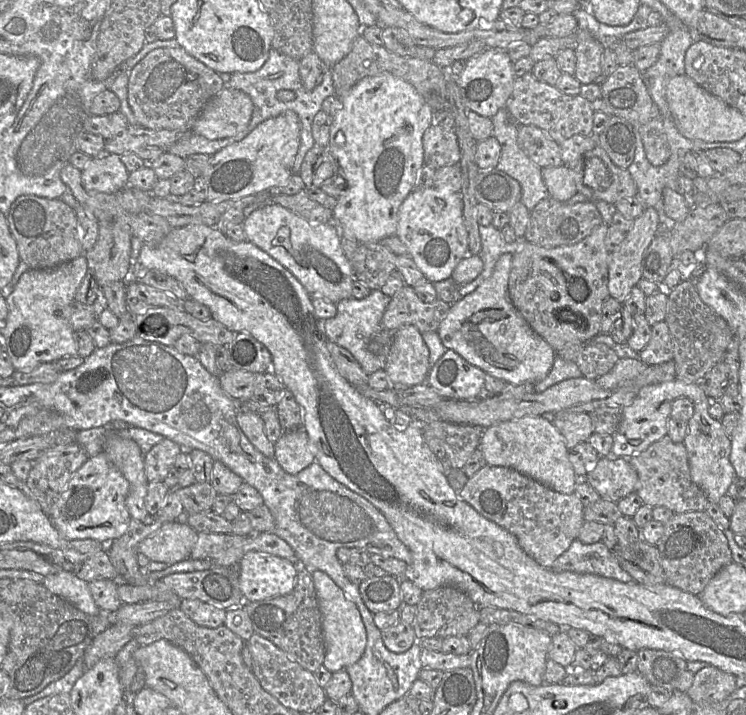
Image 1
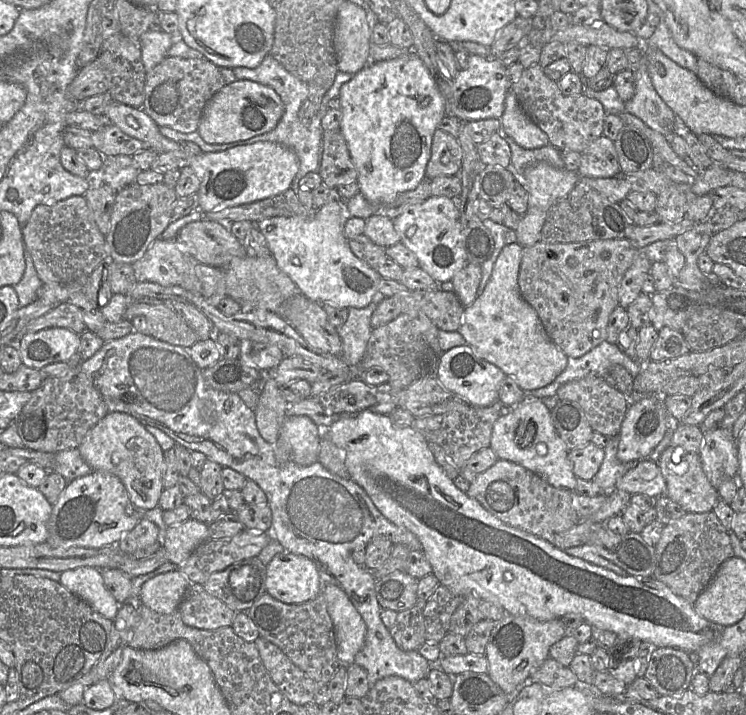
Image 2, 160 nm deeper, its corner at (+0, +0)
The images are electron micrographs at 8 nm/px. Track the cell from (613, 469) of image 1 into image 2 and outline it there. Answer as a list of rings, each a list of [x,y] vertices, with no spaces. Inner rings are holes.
[[[643,459],[617,481],[615,489],[658,498],[666,493],[666,481],[657,462]]]

